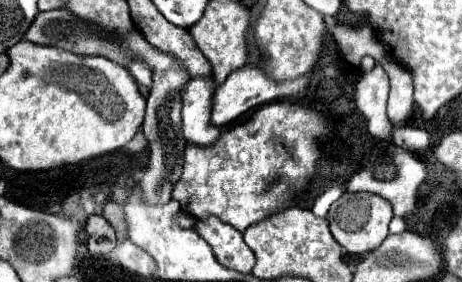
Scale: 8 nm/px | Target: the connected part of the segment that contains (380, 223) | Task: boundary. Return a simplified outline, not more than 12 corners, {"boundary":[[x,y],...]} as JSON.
{"boundary":[[344,192],[330,206],[330,232],[348,254],[364,234],[388,234],[390,202]]}

